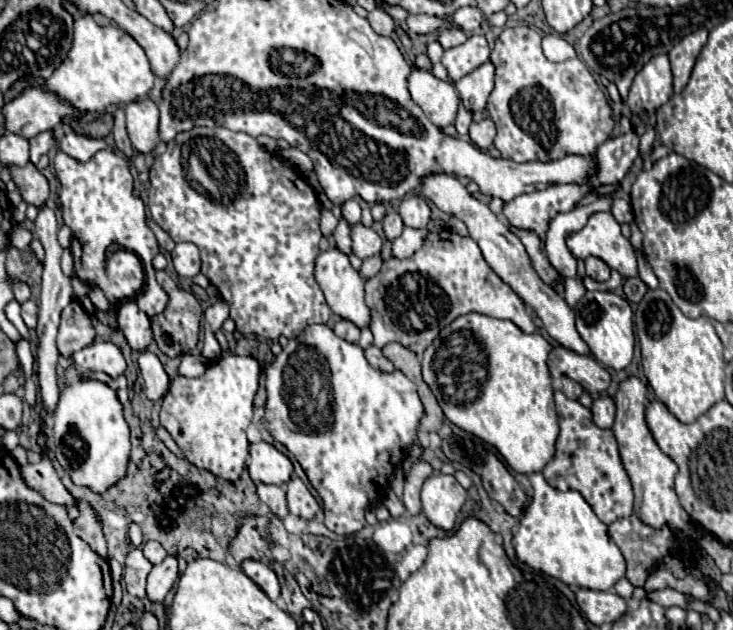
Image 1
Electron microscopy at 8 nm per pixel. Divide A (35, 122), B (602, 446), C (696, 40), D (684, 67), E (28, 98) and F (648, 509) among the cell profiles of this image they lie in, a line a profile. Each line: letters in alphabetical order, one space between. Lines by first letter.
A E
B
C D
F

